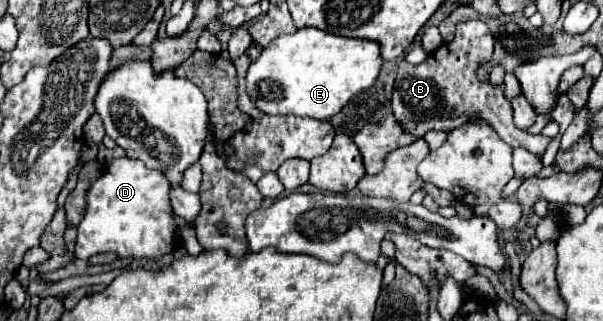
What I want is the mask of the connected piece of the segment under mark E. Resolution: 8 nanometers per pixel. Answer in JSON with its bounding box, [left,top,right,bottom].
[246,28,382,120]

